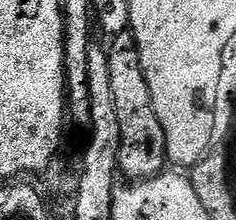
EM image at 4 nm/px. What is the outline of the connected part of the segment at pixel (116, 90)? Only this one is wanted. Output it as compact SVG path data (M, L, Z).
M130 30L110 37L107 57L113 107L117 109L121 125L119 172L127 175L126 179L131 182L149 180L160 175L168 163L165 130L161 130L161 122L157 122L157 110L153 110L153 94L149 94L149 82L145 82L139 47Z

